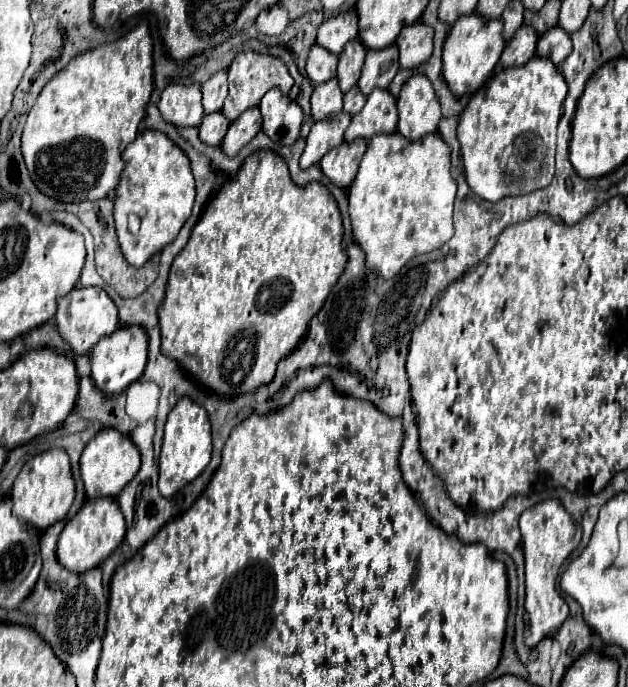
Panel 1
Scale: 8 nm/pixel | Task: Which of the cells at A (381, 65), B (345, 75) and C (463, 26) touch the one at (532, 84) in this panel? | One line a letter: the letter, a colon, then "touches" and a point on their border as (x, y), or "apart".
A: apart
B: apart
C: touches (486, 82)

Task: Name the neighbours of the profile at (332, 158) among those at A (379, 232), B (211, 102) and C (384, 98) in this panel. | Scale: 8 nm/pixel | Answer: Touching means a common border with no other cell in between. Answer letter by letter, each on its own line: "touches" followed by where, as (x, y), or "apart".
A: touches (358, 165)
B: apart
C: touches (356, 139)

